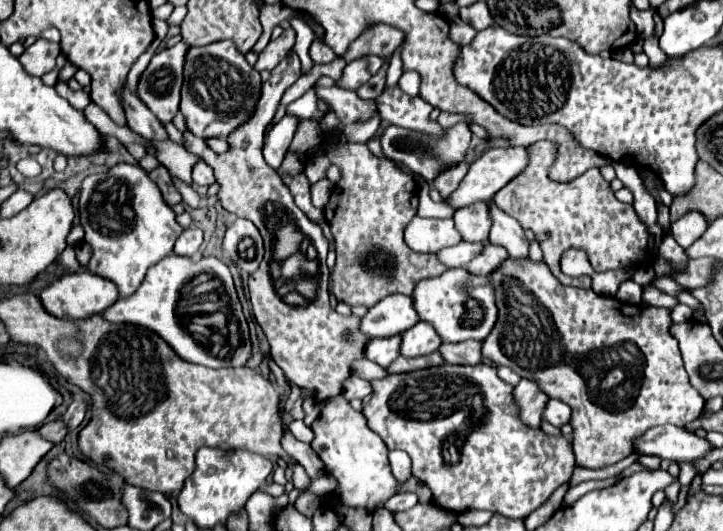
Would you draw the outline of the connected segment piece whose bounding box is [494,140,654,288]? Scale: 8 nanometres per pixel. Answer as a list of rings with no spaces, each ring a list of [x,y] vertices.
[[[540,140],[528,146],[528,168],[524,168],[524,172],[520,172],[520,176],[516,176],[514,180],[510,180],[510,184],[506,184],[502,190],[496,192],[494,202],[498,204],[498,208],[502,208],[504,212],[508,212],[510,216],[514,216],[524,228],[530,228],[544,252],[544,262],[548,264],[548,268],[552,270],[552,274],[564,284],[564,286],[578,286],[578,288],[590,288],[590,276],[566,276],[560,270],[560,258],[568,248],[578,248],[584,250],[588,254],[588,260],[592,264],[592,268],[596,272],[606,272],[606,270],[618,270],[618,268],[646,268],[652,264],[652,254],[648,252],[650,246],[650,232],[646,228],[646,224],[638,218],[638,214],[634,212],[632,204],[624,204],[620,202],[610,184],[602,178],[598,168],[590,168],[586,170],[582,176],[570,180],[570,182],[554,182],[548,178],[551,163],[556,159],[556,144],[548,140]]]

